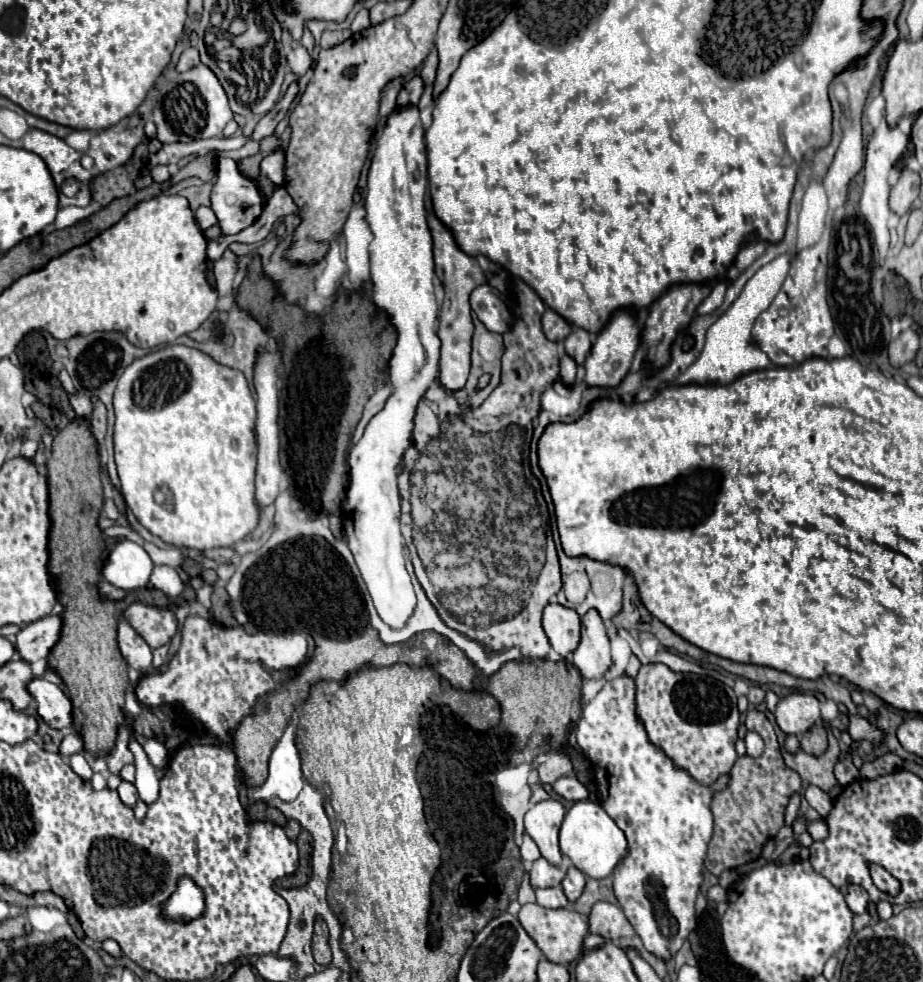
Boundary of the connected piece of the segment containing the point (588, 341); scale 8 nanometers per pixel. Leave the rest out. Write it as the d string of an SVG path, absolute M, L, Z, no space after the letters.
M576 326L576 328L570 332L570 336L566 338L566 352L568 352L578 364L582 364L582 362L586 360L588 352L590 352L590 348L592 348L592 334L590 334L588 330Z

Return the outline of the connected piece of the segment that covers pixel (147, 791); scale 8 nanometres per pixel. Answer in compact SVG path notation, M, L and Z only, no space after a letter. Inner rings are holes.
M130 742L130 750L134 754L134 766L136 766L136 782L134 786L138 788L140 800L144 800L148 806L158 800L158 774L148 762L142 746L138 742Z

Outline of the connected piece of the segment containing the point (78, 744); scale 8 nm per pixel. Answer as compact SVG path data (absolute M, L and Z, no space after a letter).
M72 734L72 738L64 738L62 742L60 742L60 754L66 754L66 756L70 756L70 754L76 754L76 752L80 752L80 754L84 754L84 748L82 748L82 738L80 738L80 734Z

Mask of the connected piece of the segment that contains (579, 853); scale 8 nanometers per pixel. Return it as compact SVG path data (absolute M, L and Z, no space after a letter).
M580 800L564 816L560 828L560 850L586 876L606 878L612 874L614 866L626 856L628 844L624 832L614 824L614 820L604 810L598 810L598 804L590 800Z

